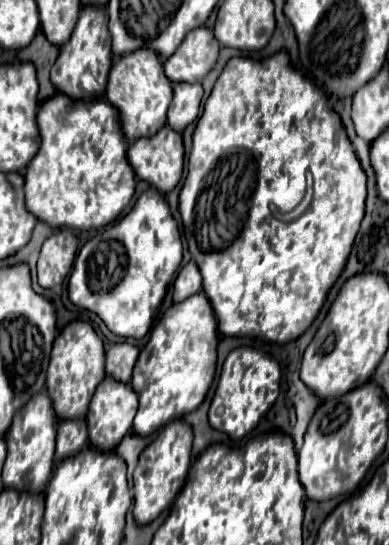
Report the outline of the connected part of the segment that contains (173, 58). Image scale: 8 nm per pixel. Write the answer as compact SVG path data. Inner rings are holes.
M205 26L191 30L185 42L165 60L165 74L173 82L201 82L203 76L215 66L219 42Z

